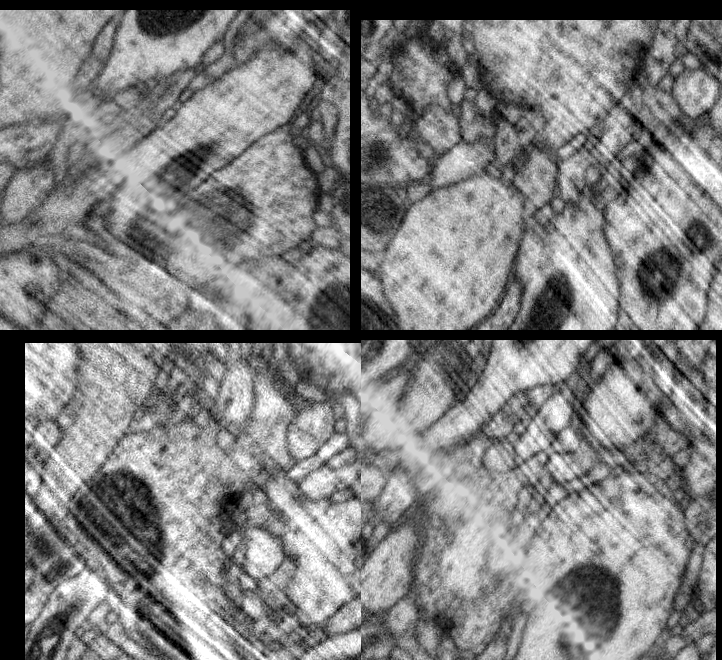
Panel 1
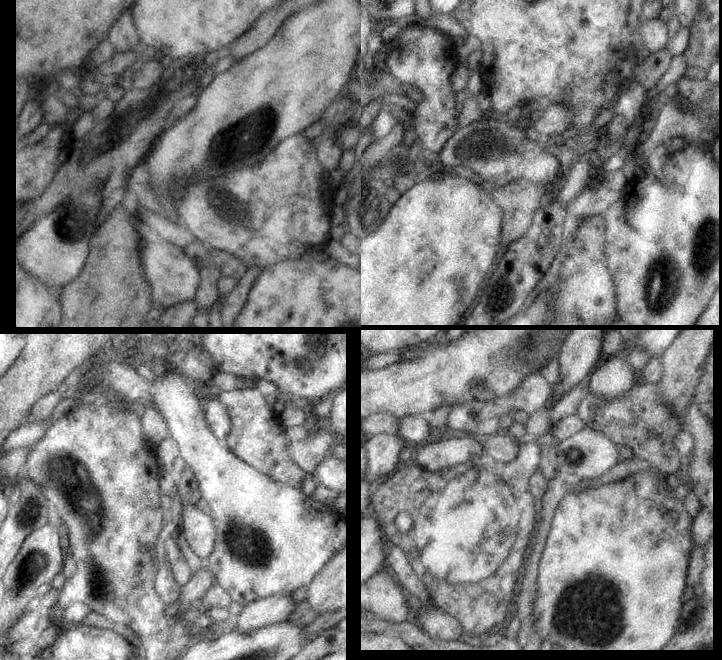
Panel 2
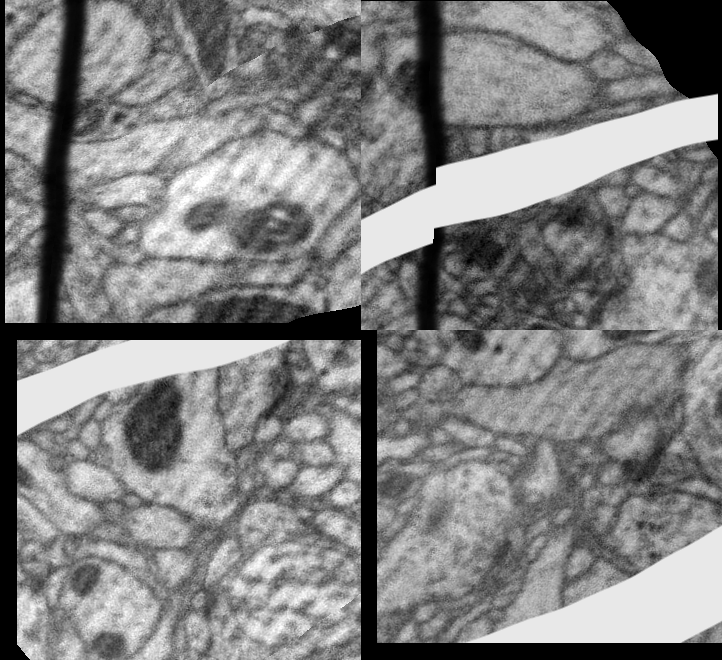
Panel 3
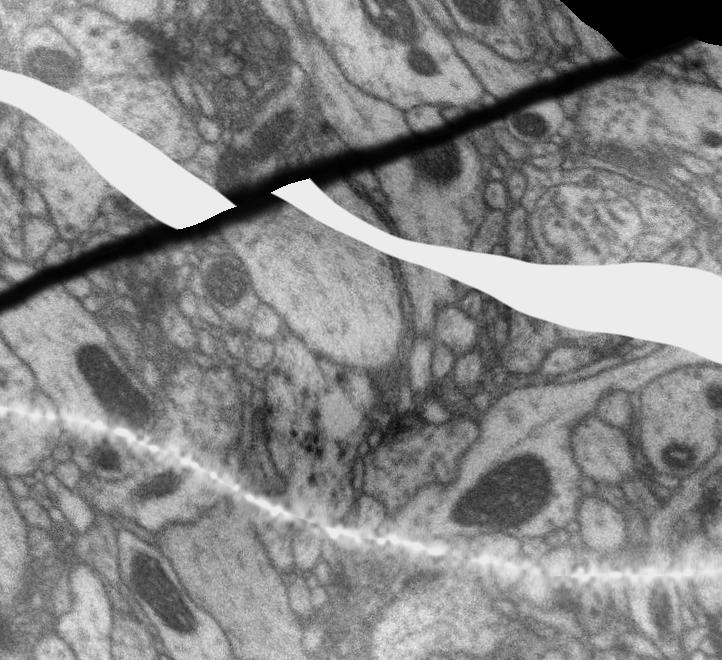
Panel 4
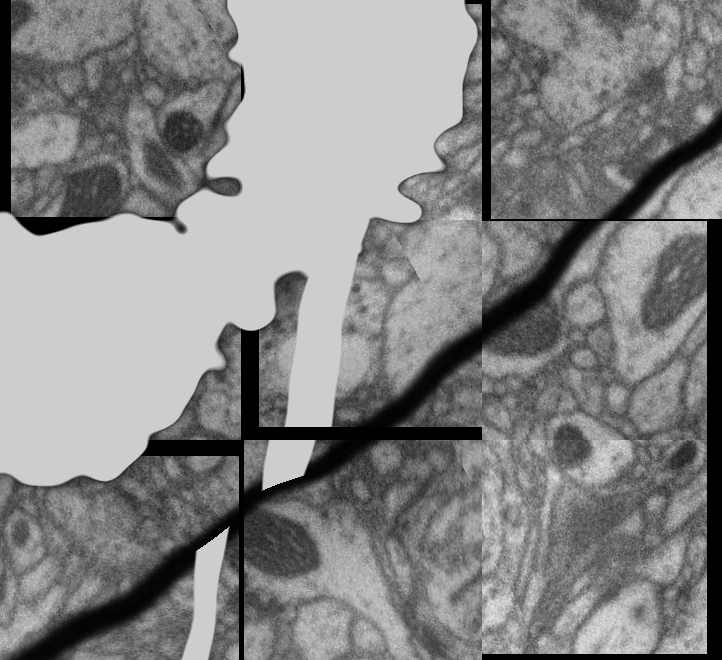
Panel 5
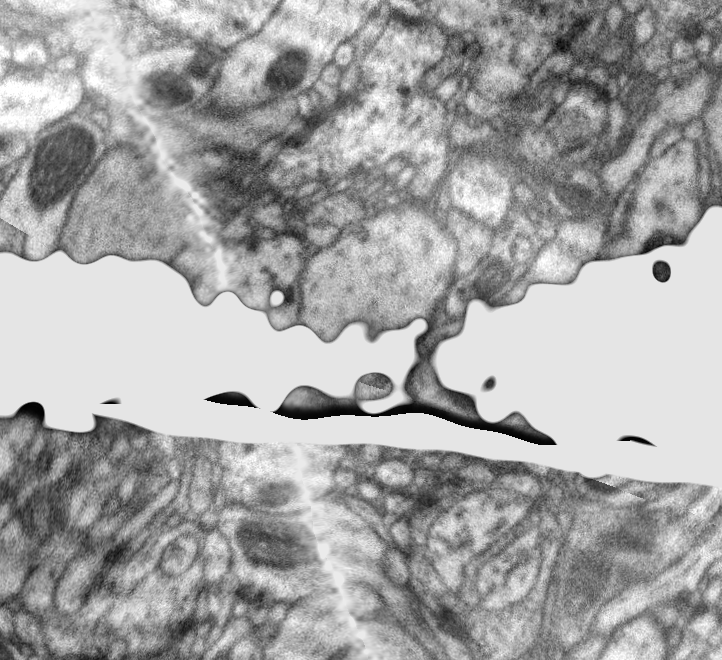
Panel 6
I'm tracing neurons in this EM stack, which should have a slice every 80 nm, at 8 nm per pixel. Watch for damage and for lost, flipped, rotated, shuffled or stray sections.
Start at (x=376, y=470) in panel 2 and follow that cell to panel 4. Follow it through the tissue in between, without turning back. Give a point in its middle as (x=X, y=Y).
(x=456, y=327)

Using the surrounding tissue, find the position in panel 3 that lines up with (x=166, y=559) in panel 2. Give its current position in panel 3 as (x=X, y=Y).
(x=437, y=628)

